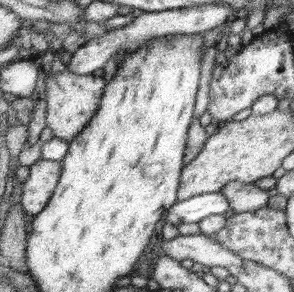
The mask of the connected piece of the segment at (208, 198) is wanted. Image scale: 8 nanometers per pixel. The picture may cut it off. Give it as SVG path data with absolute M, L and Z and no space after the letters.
M222 192L206 193L181 201L168 208L166 221L178 228L182 224L198 224L199 221L211 215L223 216L229 209L231 209L229 201Z

